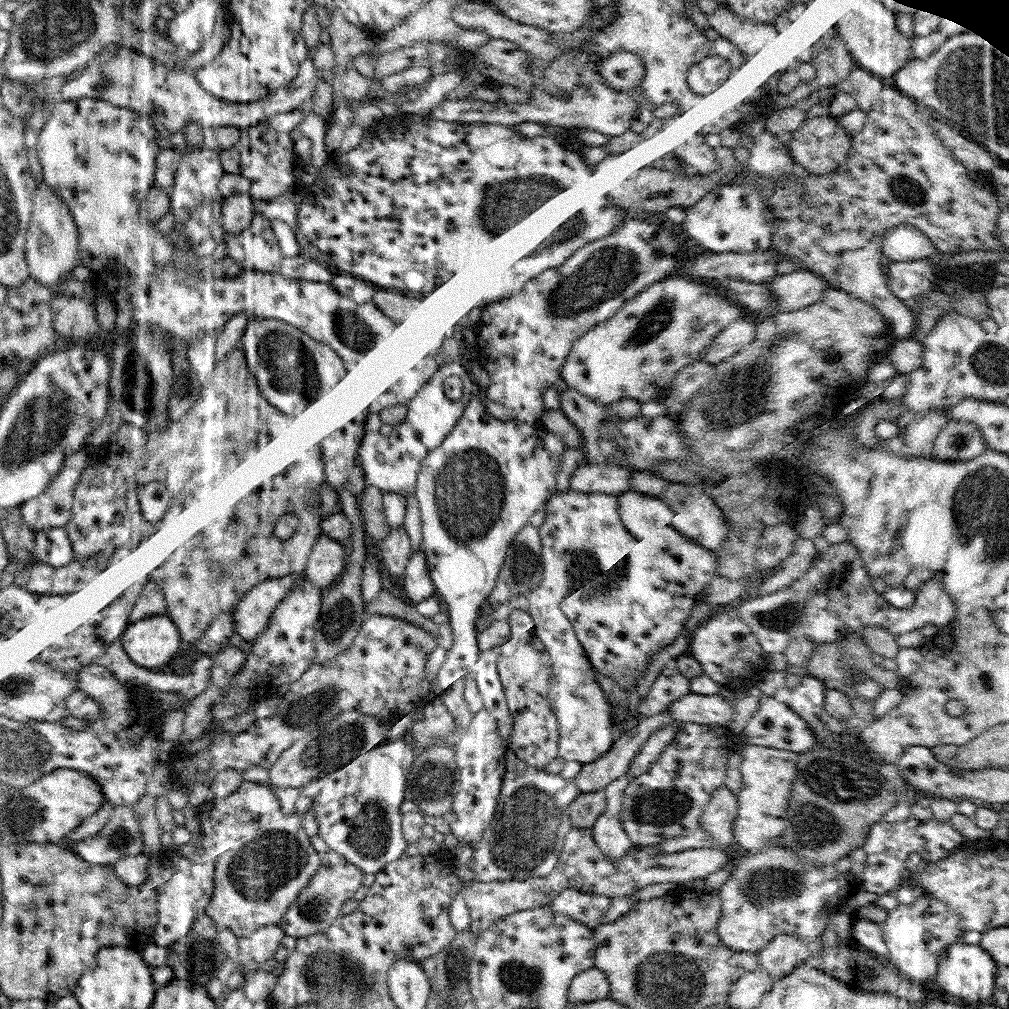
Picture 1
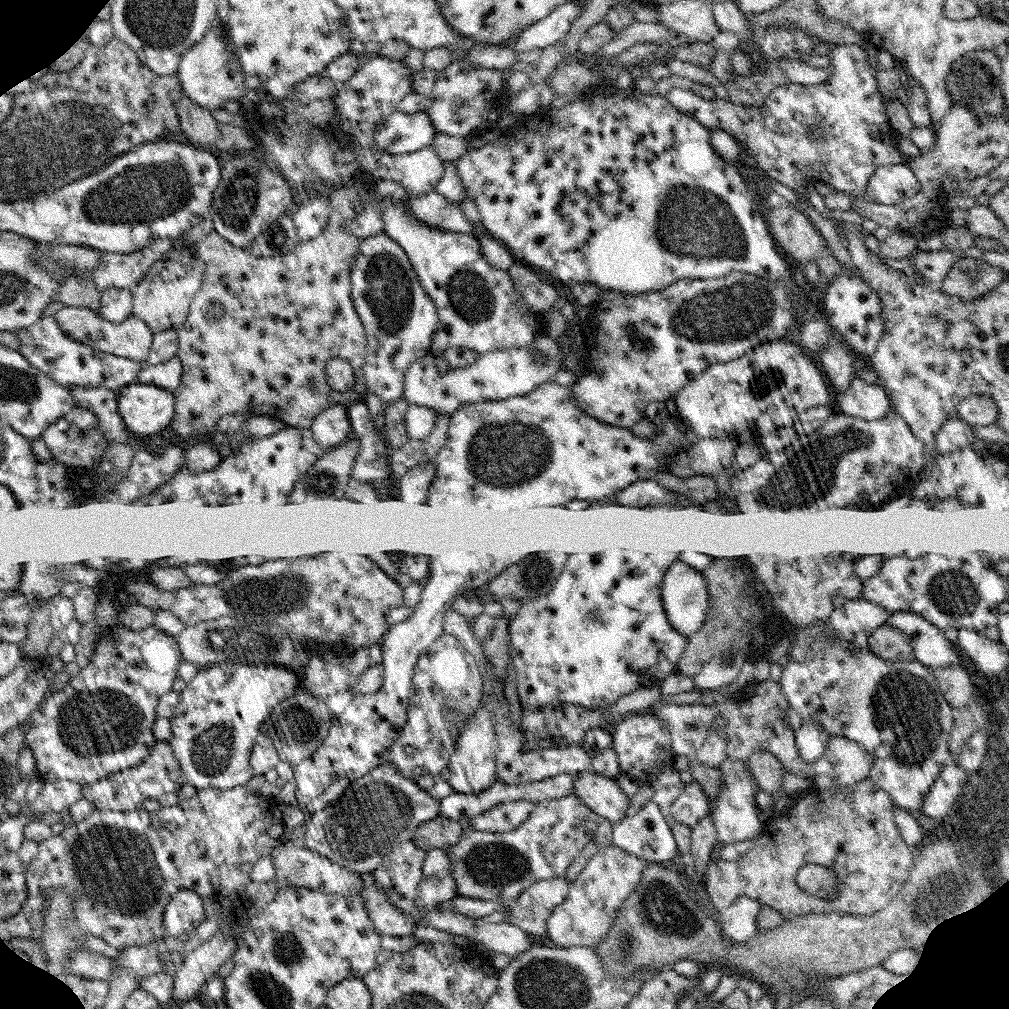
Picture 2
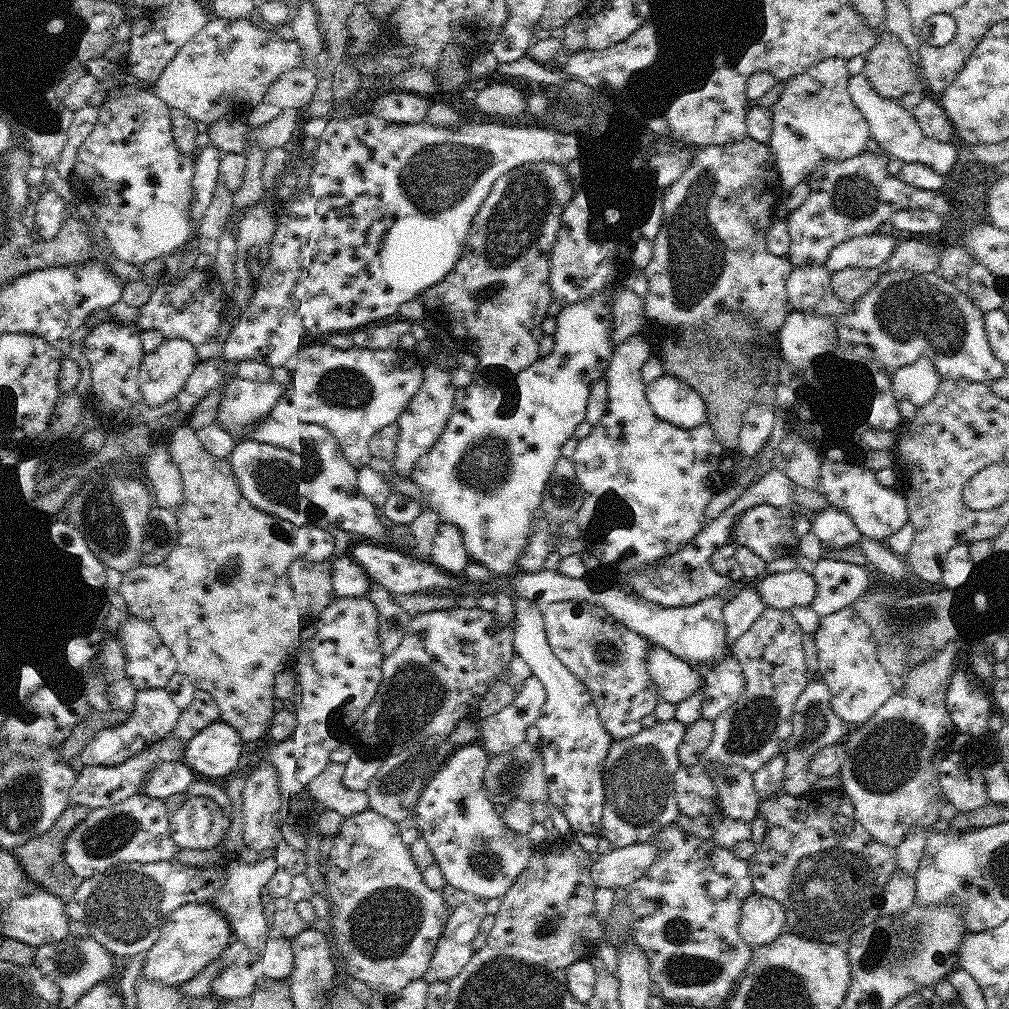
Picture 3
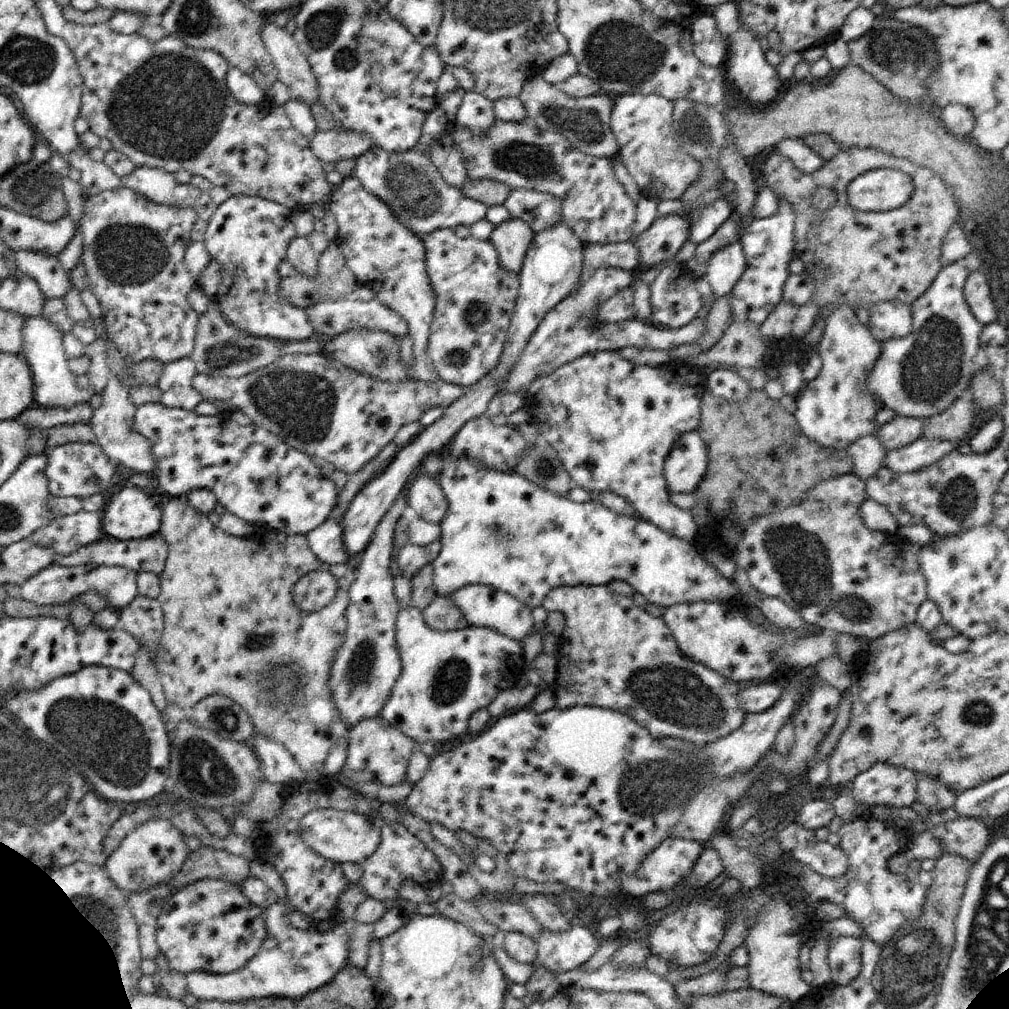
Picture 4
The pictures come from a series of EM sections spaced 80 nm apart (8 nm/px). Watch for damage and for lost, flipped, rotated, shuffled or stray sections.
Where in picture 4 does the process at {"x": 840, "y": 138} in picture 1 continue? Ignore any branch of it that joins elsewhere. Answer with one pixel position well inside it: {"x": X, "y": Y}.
{"x": 933, "y": 793}

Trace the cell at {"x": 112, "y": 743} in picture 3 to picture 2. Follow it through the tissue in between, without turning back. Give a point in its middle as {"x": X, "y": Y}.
{"x": 131, "y": 339}

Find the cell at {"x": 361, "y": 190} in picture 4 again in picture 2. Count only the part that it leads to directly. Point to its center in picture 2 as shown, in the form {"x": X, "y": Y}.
{"x": 505, "y": 461}

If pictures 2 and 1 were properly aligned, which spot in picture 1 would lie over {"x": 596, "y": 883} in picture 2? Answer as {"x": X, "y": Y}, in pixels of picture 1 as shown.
{"x": 760, "y": 785}

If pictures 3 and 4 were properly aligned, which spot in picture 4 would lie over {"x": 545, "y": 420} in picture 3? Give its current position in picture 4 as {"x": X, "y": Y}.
{"x": 578, "y": 531}

